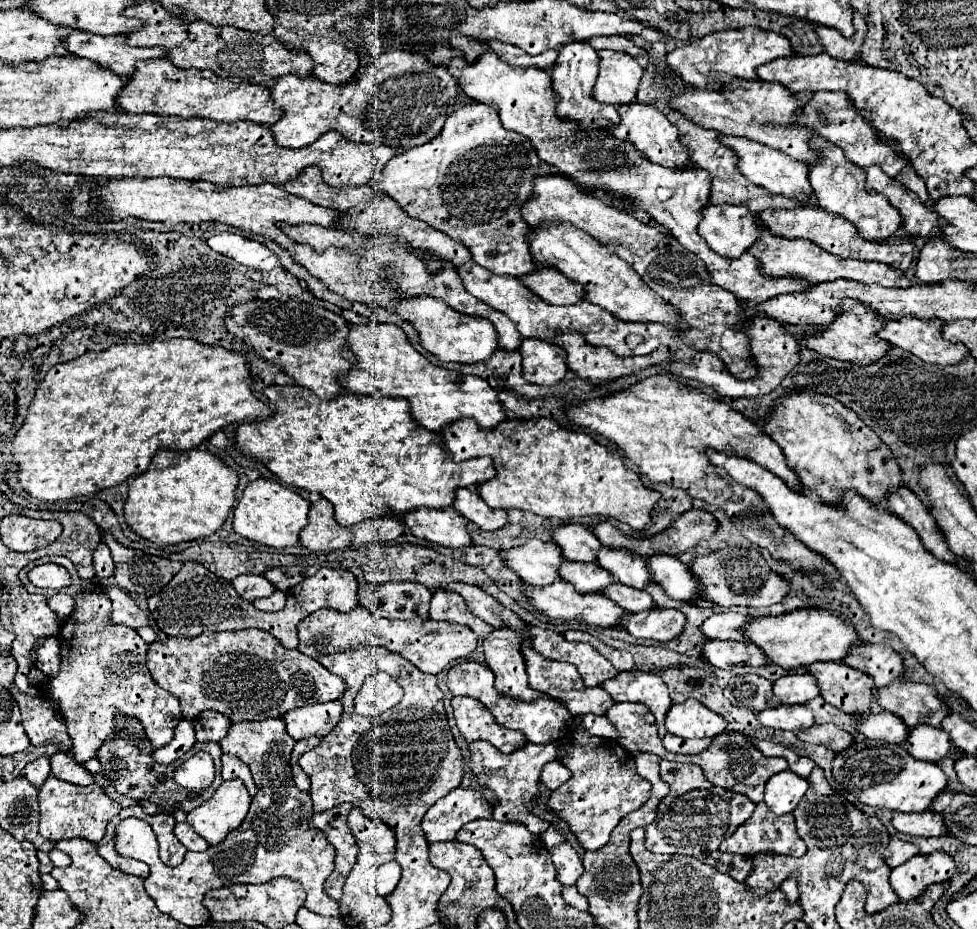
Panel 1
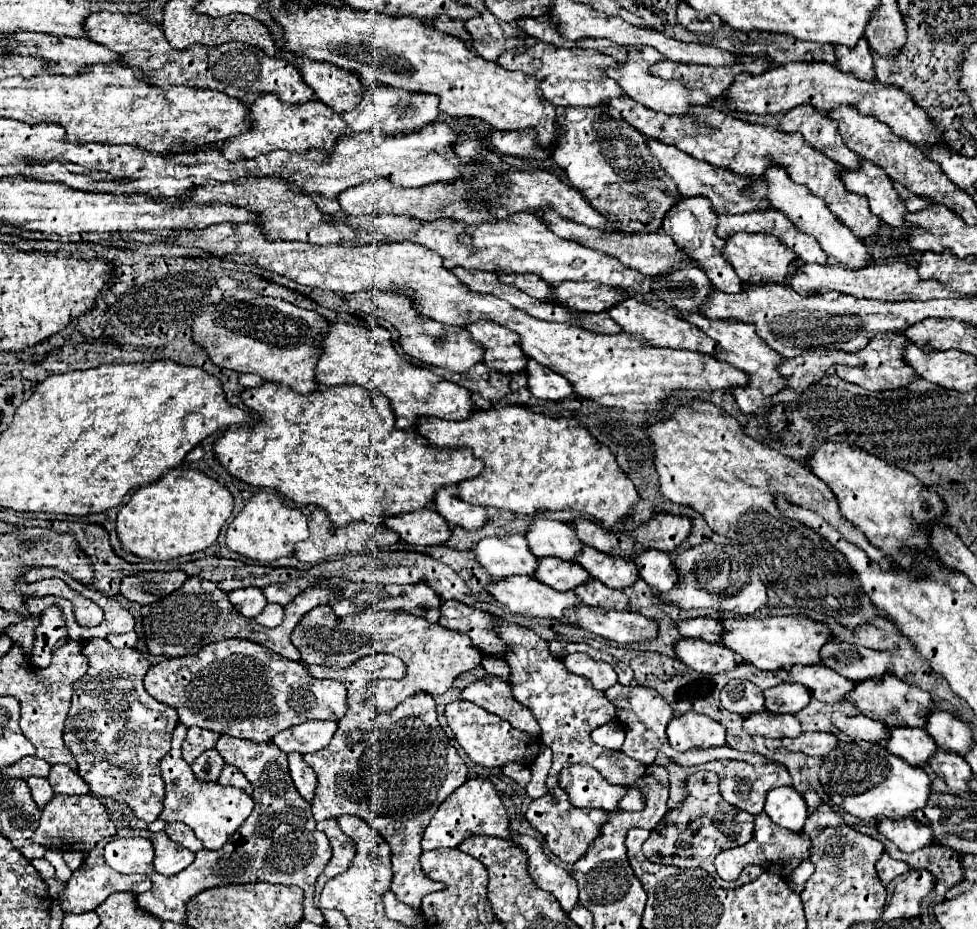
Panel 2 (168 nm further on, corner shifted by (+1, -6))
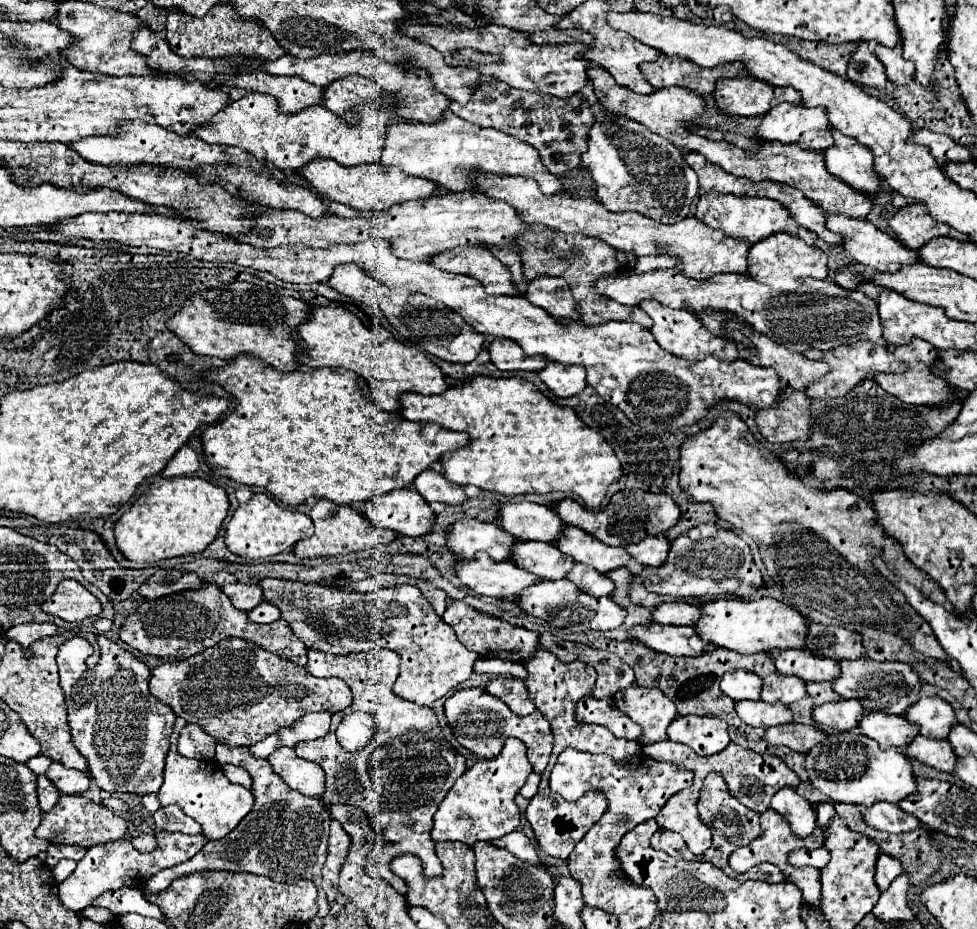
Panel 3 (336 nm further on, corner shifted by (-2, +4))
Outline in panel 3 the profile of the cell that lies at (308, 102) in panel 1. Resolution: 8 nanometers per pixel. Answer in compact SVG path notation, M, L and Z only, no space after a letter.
M248 93L240 101L234 101L210 121L210 125L198 125L194 135L206 143L218 145L234 145L246 149L250 155L272 163L282 171L294 171L302 165L310 163L316 157L334 159L344 167L354 167L362 163L376 163L382 161L382 145L386 139L386 127L396 123L398 117L392 109L390 97L382 97L378 103L366 105L360 109L362 121L358 127L350 127L342 117L330 113L322 105L308 107L294 115L284 115L278 111L278 103L270 95L262 93Z

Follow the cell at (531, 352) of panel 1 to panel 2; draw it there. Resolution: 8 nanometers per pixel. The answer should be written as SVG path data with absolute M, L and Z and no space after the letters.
M527 359L525 375L529 379L529 391L537 399L559 401L573 393L571 383L563 375L551 371L549 367L543 367L541 363L535 363L535 359Z

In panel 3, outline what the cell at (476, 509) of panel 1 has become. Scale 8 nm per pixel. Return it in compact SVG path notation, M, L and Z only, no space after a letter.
M428 469L426 473L420 473L414 479L414 487L428 503L462 505L466 501L466 495L464 495L462 487L446 481L446 477L442 473L436 473L434 469Z

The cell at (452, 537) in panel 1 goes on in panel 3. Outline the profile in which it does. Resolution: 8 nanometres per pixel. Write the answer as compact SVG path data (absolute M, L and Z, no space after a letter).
M414 487L372 497L362 505L360 513L376 527L408 537L422 537L430 533L436 519L436 513Z

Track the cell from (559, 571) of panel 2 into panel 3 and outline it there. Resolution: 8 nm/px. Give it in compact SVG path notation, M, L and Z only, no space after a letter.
M516 541L510 559L520 569L548 581L564 579L574 565L574 561L562 555L556 545L542 545L540 541Z

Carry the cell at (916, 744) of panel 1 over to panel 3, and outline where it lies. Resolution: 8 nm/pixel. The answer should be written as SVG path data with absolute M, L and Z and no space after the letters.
M878 711L862 713L862 719L858 721L858 731L878 741L882 749L890 749L890 747L902 749L910 745L910 741L914 741L914 737L918 735L918 727L912 725L906 717L894 717Z

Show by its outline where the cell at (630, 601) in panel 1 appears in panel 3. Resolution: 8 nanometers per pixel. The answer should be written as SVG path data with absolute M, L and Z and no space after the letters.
M576 563L574 569L570 569L568 579L584 593L594 597L608 597L614 589L614 583L606 575L598 575L596 569L586 567L582 563Z

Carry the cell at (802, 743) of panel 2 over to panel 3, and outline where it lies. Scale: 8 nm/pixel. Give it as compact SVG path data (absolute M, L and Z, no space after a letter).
M788 723L788 725L766 729L766 741L770 745L784 745L784 747L788 747L792 751L798 751L798 753L810 751L822 739L826 739L826 733L812 727L812 725Z

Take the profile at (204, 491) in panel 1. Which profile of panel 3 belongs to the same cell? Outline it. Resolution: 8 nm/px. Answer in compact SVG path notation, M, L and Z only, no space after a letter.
M156 477L144 495L116 521L116 547L126 559L136 563L202 553L218 535L226 515L228 495L224 489L200 477Z

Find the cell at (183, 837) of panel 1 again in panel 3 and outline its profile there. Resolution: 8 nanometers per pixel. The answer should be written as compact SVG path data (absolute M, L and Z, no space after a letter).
M160 807L152 815L152 819L160 831L180 831L186 835L202 833L200 823L196 823L192 817L188 817L180 807Z

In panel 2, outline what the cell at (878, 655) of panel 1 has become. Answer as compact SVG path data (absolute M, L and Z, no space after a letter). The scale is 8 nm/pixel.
M829 641L821 649L823 665L831 667L839 675L861 681L861 679L881 679L887 673L887 667L891 663L889 651L875 651L859 645L849 645L843 641Z

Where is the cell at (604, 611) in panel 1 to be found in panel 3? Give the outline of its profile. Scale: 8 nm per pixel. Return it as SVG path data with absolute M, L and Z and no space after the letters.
M478 553L474 561L458 559L456 575L460 583L478 595L488 595L504 601L514 601L524 587L536 585L542 579L518 569L512 561L492 561L486 553Z

